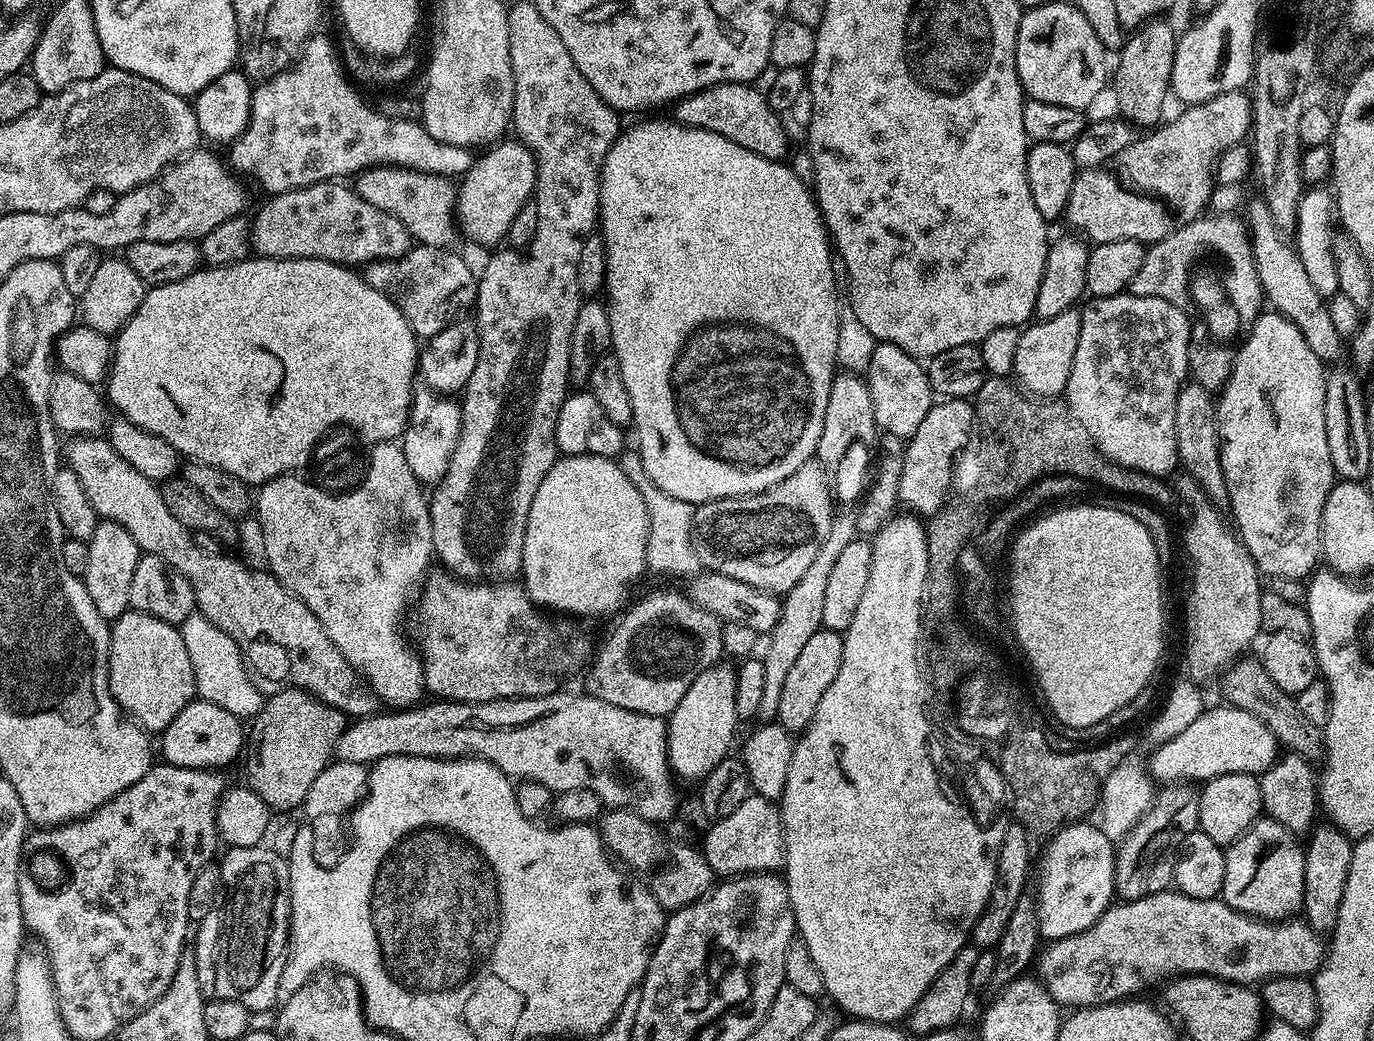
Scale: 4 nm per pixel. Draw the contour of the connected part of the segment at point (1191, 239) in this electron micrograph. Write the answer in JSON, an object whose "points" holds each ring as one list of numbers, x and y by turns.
{"points":[[1228,214,1208,215,1196,217,1190,223,1176,228,1166,238,1151,245,1145,251,1143,265,1131,279,1127,291,1136,297,1162,298,1183,312,1191,313,1194,305,1189,291,1186,288,1166,290,1166,276,1170,280,1185,277,1184,252,1196,252,1196,248,1216,248,1217,251,1224,252,1225,256,1228,256,1228,260,1232,260,1232,272,1228,272,1228,281,1224,283,1224,288,1232,288,1232,293,1228,298,1241,321,1250,324,1263,309,1264,299,1256,264,1253,262,1247,227,1239,217,1234,218]]}

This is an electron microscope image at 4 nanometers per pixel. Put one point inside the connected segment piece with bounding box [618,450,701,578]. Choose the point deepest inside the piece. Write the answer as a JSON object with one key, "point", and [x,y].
{"point":[669,549]}

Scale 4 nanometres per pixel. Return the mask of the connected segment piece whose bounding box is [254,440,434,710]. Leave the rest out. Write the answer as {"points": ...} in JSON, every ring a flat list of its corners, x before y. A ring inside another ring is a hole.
{"points":[[382,440,373,443,368,456,368,466,363,473,361,482,357,488,352,488,349,492,340,492,335,496,332,492,327,492,324,488,312,484,311,479,297,482,291,474,279,476,273,480,259,485,257,494,254,496,254,512,260,515,260,536,264,539,264,556,268,559,267,567,270,569,276,581,283,586,286,591,293,592,302,603,308,607,310,614,314,614,314,618,318,618,318,622,322,622,322,630,326,630,326,634,330,638,330,642,334,642,334,646,338,646,338,650,342,650,342,658,346,658,346,662,350,662,350,666,354,666,357,672,364,677,365,684,376,694,377,701,384,700,389,709,403,710,421,703,422,697,425,695,424,686,424,661,421,653,416,652,408,645,408,640,404,637,404,632,400,629,400,619,404,616,404,611,408,608,408,603,421,591,422,585,429,575,430,567,428,563,433,563,434,553,432,550,432,523,430,522,430,514,428,513,429,501,426,499,425,489,422,487,420,480,414,478,414,470,410,470,410,466,406,466,406,454,403,447,399,443,391,440]]}

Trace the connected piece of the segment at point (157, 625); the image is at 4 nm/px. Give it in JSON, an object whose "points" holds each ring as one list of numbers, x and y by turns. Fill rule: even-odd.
{"points":[[129,610,114,621,110,631,108,685,112,696,145,732,163,733,180,711,197,699,194,666,190,666,190,654,186,654,179,627,145,612]]}

